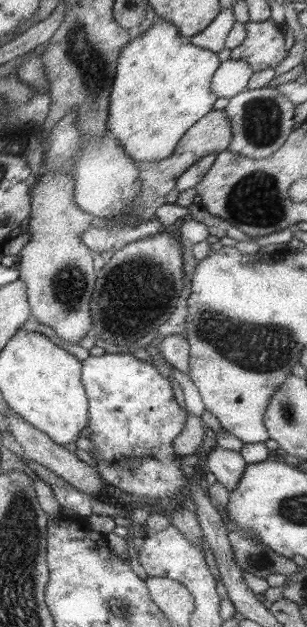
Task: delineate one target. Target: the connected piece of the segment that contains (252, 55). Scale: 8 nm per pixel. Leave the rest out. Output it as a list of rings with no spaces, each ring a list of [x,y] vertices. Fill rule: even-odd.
[[[271,18],[264,22],[249,22],[245,25],[246,39],[231,52],[231,59],[246,61],[253,73],[276,69],[285,61],[284,33]]]

